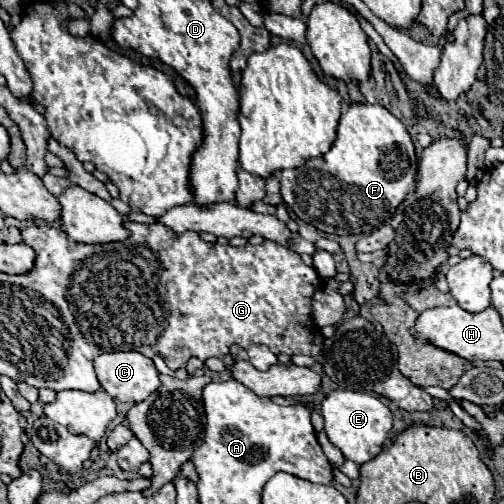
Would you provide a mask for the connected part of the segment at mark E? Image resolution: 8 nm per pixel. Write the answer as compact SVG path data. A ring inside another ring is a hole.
M330 391L320 405L320 413L324 417L324 431L328 439L344 453L346 459L362 465L374 459L390 431L392 431L392 411L372 393L358 393L358 391Z

